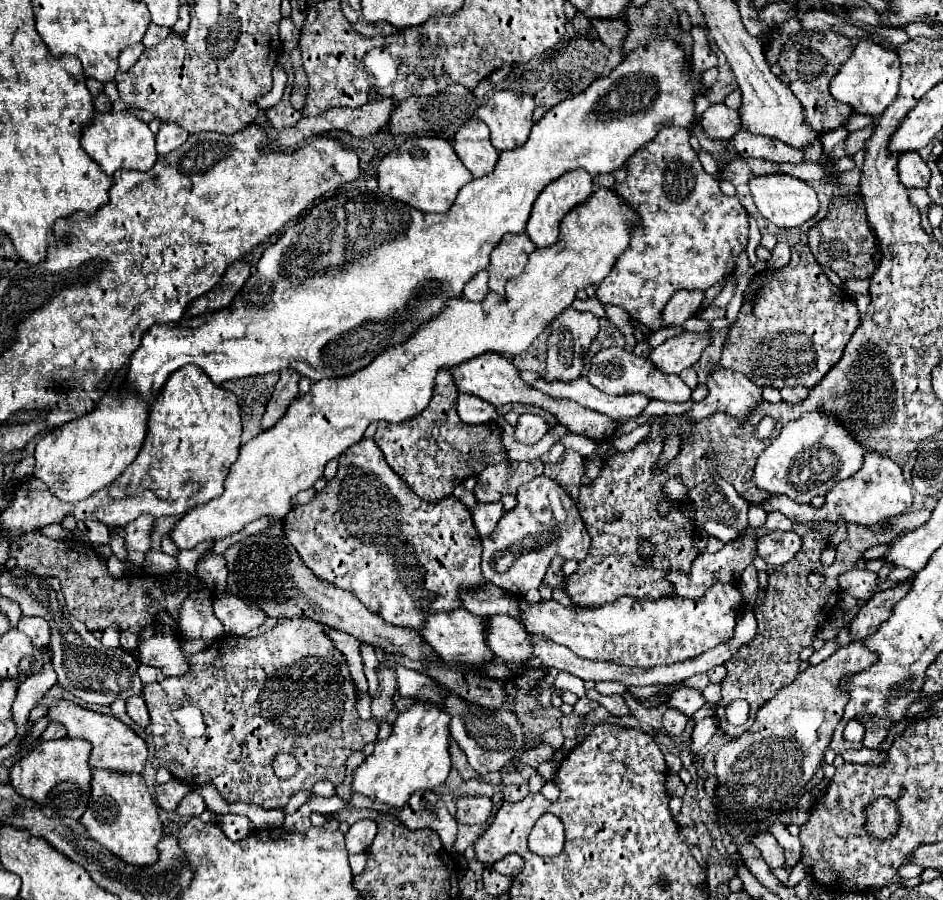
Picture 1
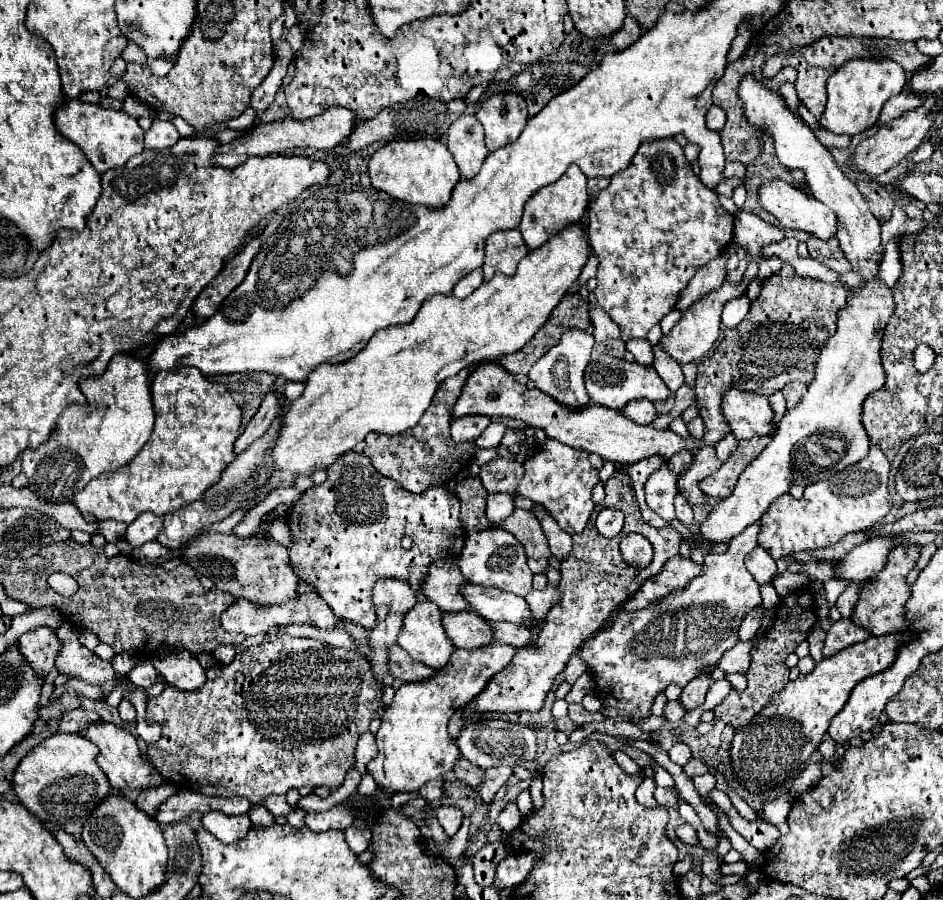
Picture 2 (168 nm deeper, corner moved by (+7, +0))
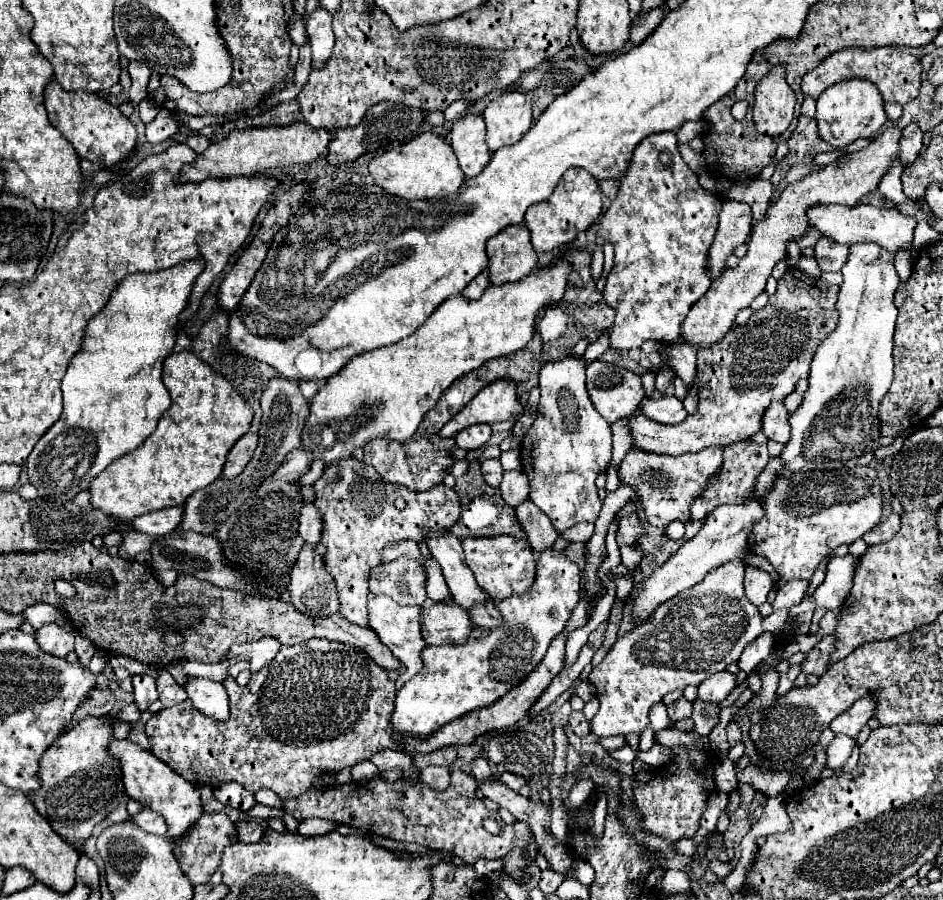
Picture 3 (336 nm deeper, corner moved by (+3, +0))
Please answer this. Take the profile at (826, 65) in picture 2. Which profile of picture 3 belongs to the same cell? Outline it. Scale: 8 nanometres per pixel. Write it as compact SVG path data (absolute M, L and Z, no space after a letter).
M884 46L884 48L874 48L874 50L846 48L846 50L838 50L830 56L826 56L816 68L806 72L802 78L802 90L804 90L804 96L810 96L816 100L830 84L860 76L860 78L870 78L876 86L880 86L878 90L882 92L884 102L906 104L908 100L918 96L920 74L922 74L922 66L920 66L918 58L914 58L908 52L898 50L896 46Z

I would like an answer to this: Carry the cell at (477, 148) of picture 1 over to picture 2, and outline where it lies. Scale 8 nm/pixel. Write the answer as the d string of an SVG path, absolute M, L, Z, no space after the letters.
M474 114L460 116L446 132L446 146L454 156L462 178L474 178L488 156L484 146L484 130Z

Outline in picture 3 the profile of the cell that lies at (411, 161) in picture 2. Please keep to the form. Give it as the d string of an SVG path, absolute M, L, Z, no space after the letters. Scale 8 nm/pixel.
M424 132L412 138L410 142L402 144L398 150L388 150L372 158L370 174L380 188L384 188L386 192L394 196L406 198L406 200L444 198L444 196L454 194L464 182L464 174L458 166L452 146L444 138L432 132Z

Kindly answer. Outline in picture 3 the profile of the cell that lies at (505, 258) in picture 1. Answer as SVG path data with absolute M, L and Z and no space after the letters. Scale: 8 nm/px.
M526 224L506 226L486 242L490 258L490 282L504 284L516 282L536 268L538 254L530 244L530 232Z

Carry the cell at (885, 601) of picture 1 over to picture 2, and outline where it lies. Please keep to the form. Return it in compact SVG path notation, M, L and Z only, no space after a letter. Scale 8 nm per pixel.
M838 620L826 632L826 642L824 642L822 654L824 654L824 658L830 658L836 652L840 652L840 650L844 650L856 642L862 642L866 638L870 638L870 634L864 628L860 630L852 620Z

